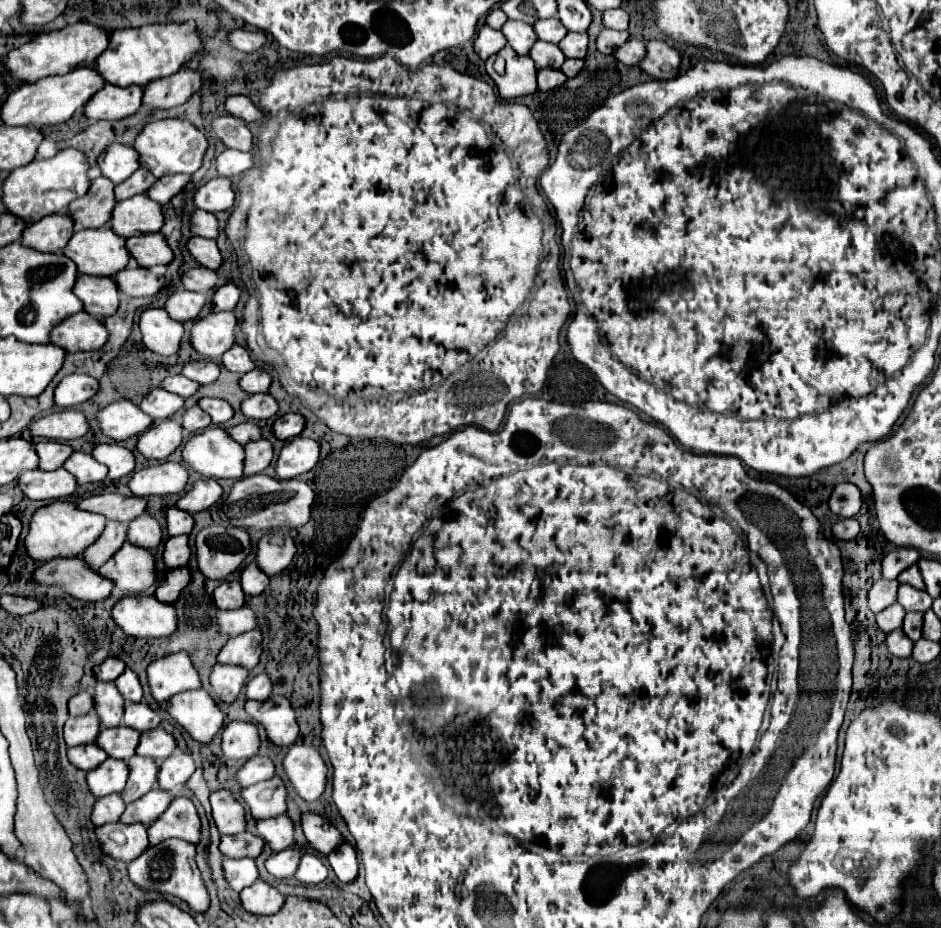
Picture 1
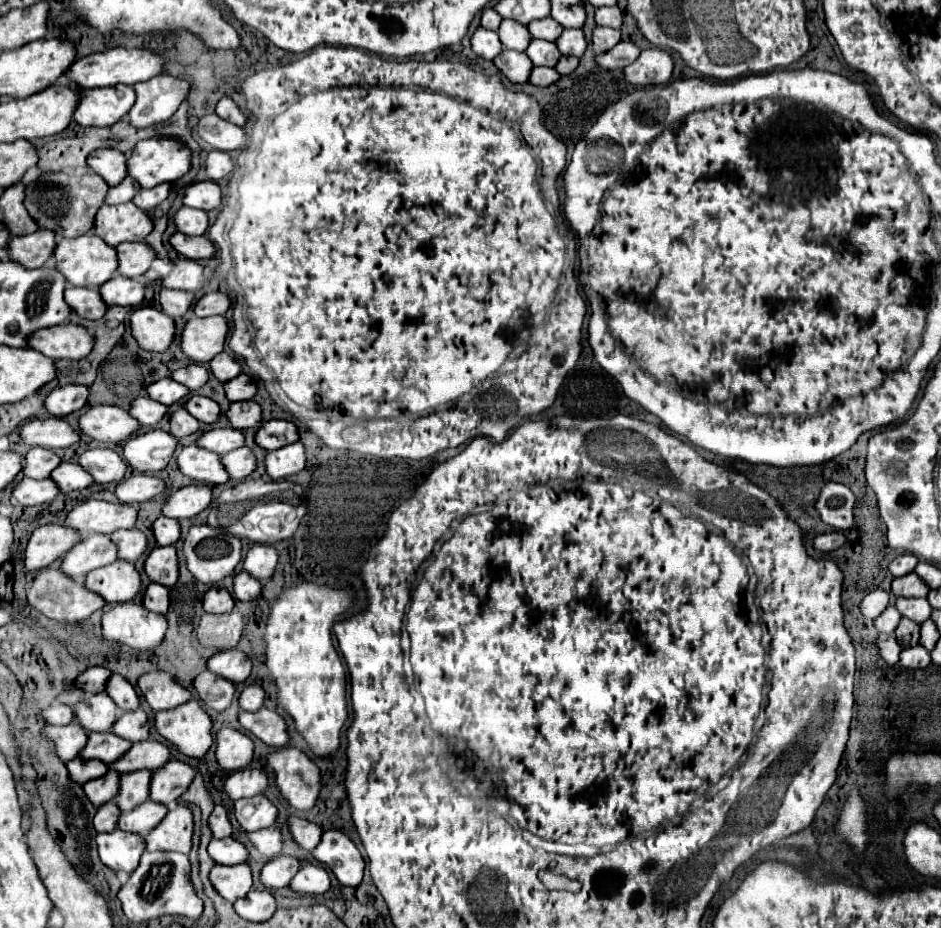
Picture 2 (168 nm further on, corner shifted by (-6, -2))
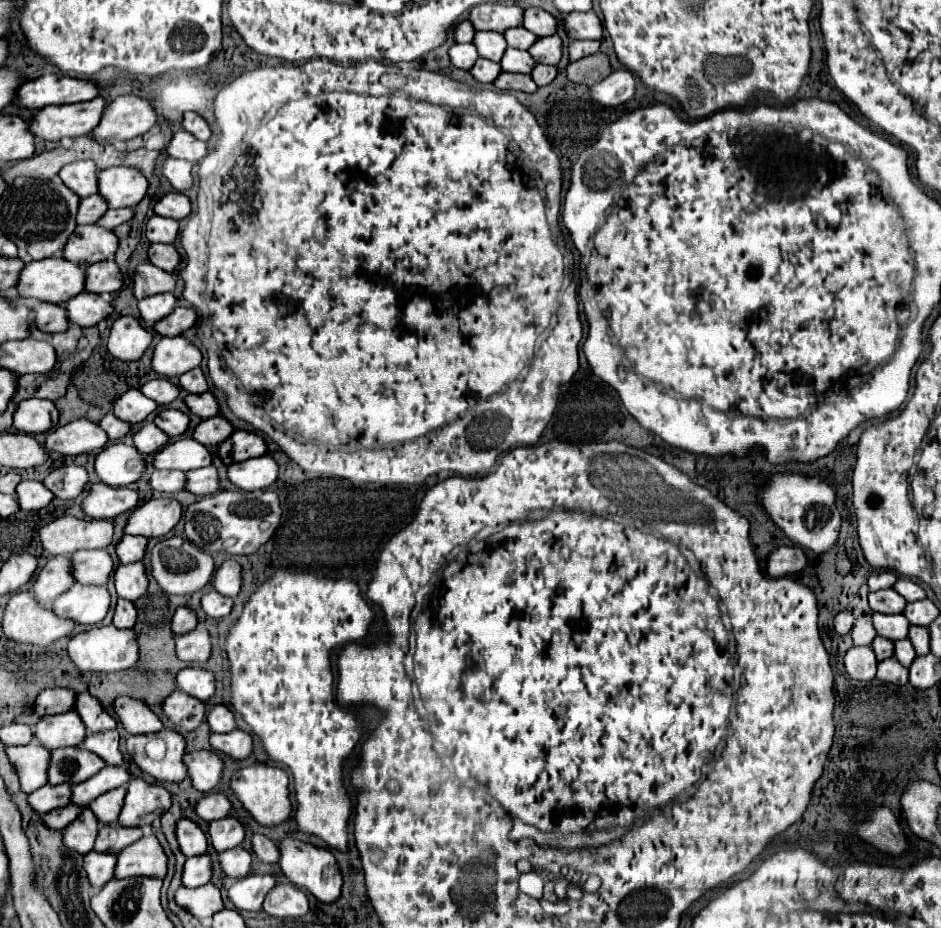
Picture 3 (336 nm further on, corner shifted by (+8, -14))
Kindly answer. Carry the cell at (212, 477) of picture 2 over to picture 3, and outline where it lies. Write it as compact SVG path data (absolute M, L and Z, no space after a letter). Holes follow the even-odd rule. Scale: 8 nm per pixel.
M154 471L148 479L150 489L160 493L174 493L184 489L184 473L182 471Z

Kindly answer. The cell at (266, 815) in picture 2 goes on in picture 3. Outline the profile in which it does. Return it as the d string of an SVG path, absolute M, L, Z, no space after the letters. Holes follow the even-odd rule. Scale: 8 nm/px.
M224 817L218 821L212 821L208 825L208 835L212 841L212 847L216 851L226 851L242 843L244 839L244 827L234 817Z

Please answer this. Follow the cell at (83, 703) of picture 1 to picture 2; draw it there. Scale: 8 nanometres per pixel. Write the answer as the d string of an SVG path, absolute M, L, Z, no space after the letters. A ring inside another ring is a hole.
M60 703L50 705L50 707L42 713L42 717L44 717L50 725L68 725L68 723L72 723L72 721L76 719L72 707L70 707L70 705L60 705Z

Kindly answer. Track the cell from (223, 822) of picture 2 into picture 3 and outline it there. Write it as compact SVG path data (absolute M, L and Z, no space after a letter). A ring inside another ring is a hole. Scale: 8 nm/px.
M178 819L176 823L176 839L180 845L180 851L186 857L194 857L194 855L204 855L208 849L208 839L202 833L202 829L190 821L190 819Z

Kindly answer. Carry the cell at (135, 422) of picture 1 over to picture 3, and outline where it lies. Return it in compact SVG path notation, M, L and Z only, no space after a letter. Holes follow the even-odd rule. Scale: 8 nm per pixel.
M76 419L64 427L56 427L46 435L44 447L48 451L56 451L62 455L80 455L80 453L92 453L94 449L102 449L108 443L108 437L96 423L88 423L88 419Z

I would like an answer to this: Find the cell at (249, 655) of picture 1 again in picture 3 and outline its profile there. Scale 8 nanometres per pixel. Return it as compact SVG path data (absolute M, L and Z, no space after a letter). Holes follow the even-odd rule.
M186 667L178 673L176 685L180 691L184 691L196 699L208 701L216 691L216 675L212 671L200 669L200 667Z

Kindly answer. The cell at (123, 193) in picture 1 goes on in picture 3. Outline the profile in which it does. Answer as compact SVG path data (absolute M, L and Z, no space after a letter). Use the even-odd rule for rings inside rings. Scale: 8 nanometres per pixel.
M92 195L92 197L84 197L80 199L80 207L78 207L78 215L76 221L78 225L88 225L88 223L96 223L96 219L100 215L104 215L106 207L104 207L104 199L100 199L100 195Z

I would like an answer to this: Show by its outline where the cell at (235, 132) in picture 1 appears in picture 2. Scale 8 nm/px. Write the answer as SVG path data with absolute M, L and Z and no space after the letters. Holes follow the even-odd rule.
M216 113L214 115L204 115L200 123L196 125L198 135L210 143L212 147L220 151L236 151L246 147L246 131L234 123L226 123L226 119L220 119Z

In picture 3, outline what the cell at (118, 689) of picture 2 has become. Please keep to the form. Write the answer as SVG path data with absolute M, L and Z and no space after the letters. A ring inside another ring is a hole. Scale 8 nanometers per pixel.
M80 693L80 695L76 695L74 711L80 715L84 727L86 727L88 731L92 731L92 733L116 729L116 719L110 717L110 715L102 709L102 705L98 703L98 699L94 699L90 693Z

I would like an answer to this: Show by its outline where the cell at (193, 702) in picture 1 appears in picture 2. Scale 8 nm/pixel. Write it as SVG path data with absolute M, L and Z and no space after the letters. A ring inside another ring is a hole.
M196 699L168 711L158 711L154 727L188 757L204 757L214 743L212 717Z

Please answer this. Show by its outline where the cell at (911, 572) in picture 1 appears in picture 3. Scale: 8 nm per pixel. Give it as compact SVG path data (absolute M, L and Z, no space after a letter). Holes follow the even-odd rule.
M884 589L884 591L876 591L868 595L870 599L870 609L884 613L884 615L894 615L894 613L902 613L906 607L906 599L902 595L898 595L894 589Z

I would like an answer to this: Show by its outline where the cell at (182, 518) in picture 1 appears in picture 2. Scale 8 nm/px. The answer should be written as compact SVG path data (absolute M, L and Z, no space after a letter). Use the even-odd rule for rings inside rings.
M160 515L154 523L154 535L158 545L174 545L180 539L180 523L176 519Z

